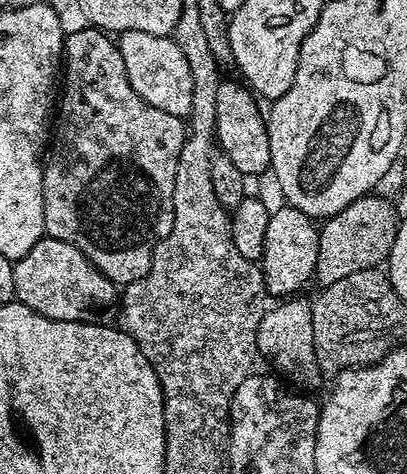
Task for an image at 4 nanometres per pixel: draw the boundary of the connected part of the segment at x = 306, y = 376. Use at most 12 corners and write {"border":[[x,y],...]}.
{"border":[[285,298],[261,315],[257,351],[290,385],[321,384],[313,306]]}

